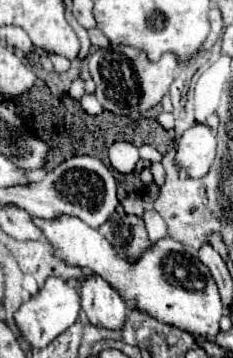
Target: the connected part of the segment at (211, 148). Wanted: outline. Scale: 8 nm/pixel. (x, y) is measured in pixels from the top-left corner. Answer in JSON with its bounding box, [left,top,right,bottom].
[175,124,217,178]

